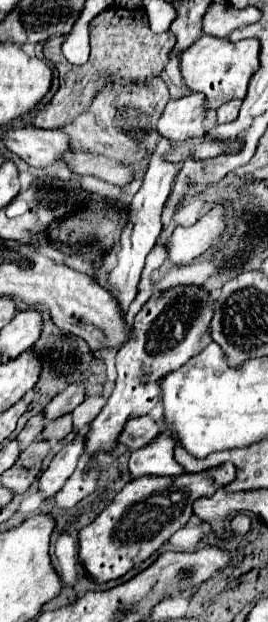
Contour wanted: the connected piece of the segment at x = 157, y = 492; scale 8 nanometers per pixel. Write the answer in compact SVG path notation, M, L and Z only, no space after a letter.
M223 463L201 473L185 473L177 477L143 475L129 481L95 521L79 531L79 561L85 571L97 583L123 577L129 569L151 557L177 529L185 527L193 515L191 505L195 499L225 487L235 479L235 473L233 463Z

